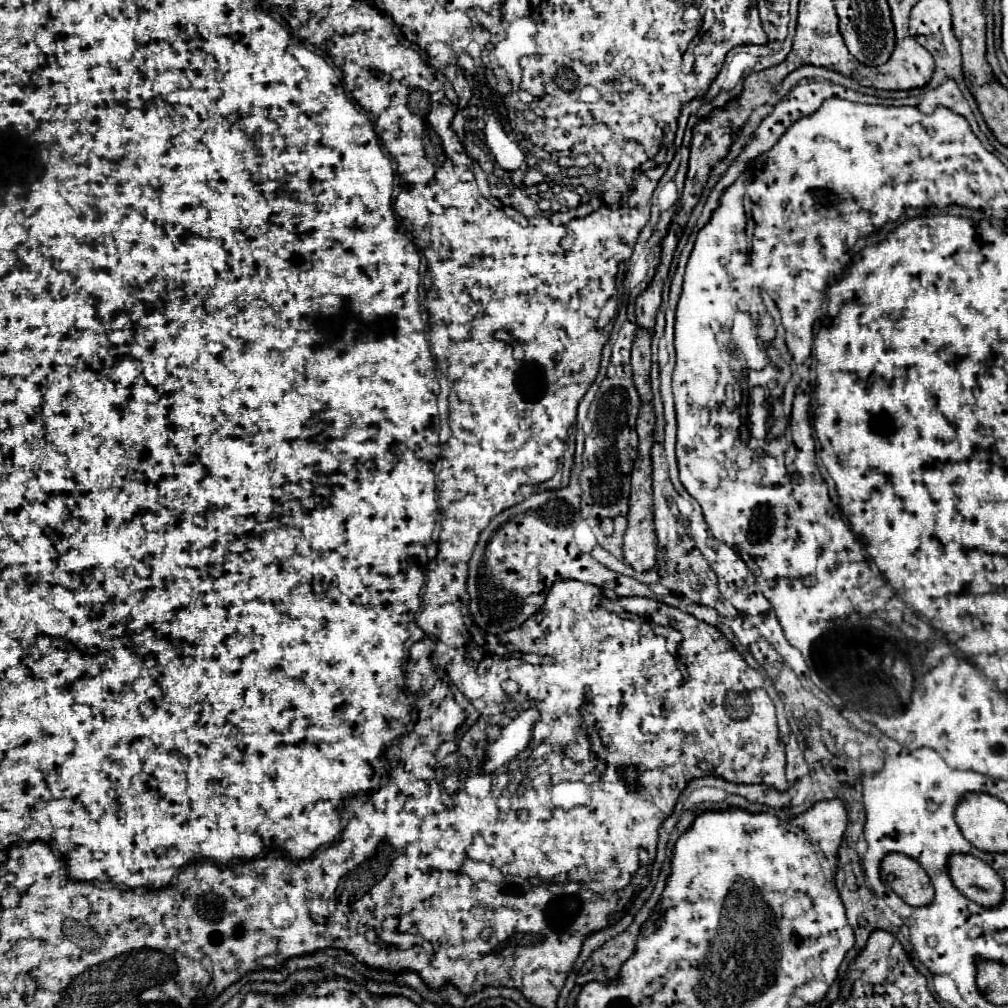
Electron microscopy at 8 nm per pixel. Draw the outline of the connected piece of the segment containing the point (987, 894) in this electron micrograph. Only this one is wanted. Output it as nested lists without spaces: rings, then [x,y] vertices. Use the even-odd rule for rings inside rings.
[[[955,853],[947,859],[947,871],[959,893],[979,903],[981,907],[993,907],[1001,901],[1003,881],[981,859],[973,855]]]

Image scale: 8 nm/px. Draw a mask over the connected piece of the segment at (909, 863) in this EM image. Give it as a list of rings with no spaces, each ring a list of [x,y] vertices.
[[[887,853],[883,857],[881,881],[913,907],[929,905],[935,895],[935,889],[923,867],[915,859],[901,853]]]

